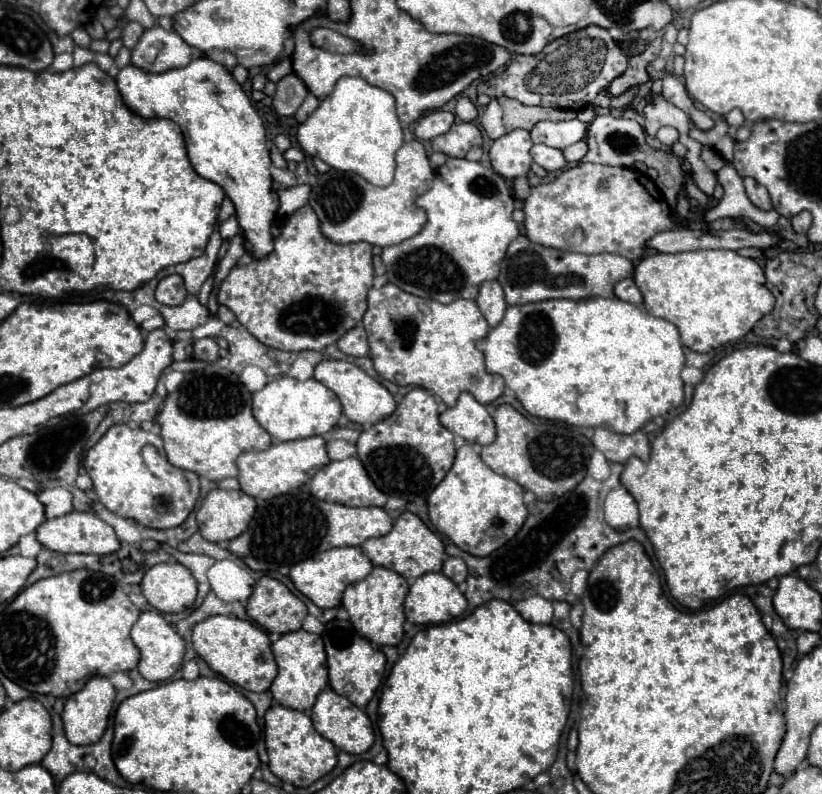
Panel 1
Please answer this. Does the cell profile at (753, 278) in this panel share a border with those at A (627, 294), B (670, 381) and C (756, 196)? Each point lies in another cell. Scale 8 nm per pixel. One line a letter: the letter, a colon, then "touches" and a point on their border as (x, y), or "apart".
A: touches (638, 289)
B: touches (666, 320)
C: apart

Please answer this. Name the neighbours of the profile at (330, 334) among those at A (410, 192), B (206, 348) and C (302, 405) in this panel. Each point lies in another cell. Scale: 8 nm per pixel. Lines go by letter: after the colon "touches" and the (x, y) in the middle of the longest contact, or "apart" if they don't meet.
A: touches (327, 237)
B: apart
C: apart

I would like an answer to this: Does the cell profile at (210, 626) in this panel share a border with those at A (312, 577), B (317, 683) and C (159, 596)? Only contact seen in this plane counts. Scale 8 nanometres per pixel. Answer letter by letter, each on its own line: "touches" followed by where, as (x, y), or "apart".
A: apart
B: touches (276, 666)
C: apart

